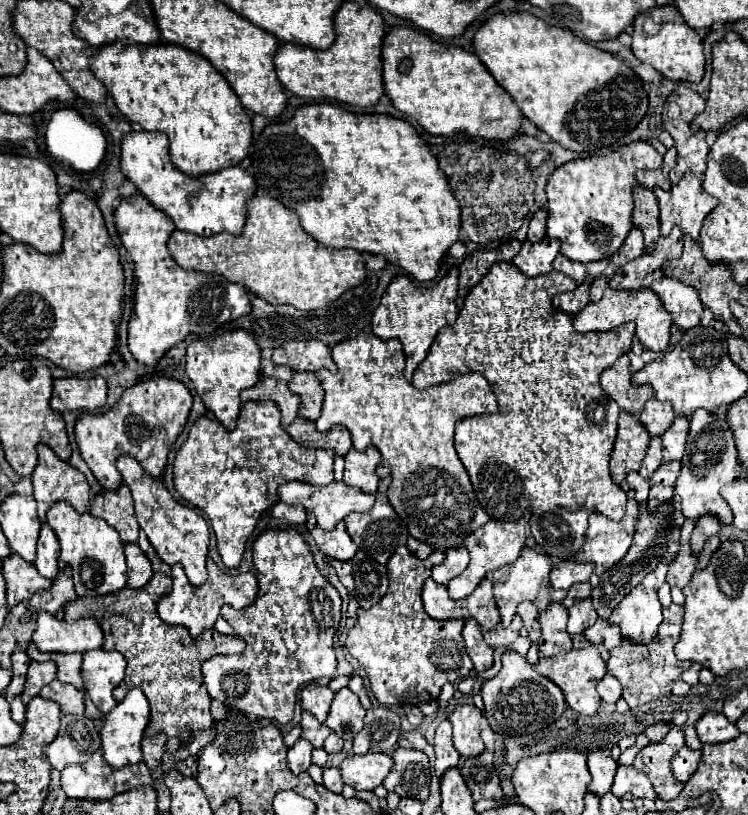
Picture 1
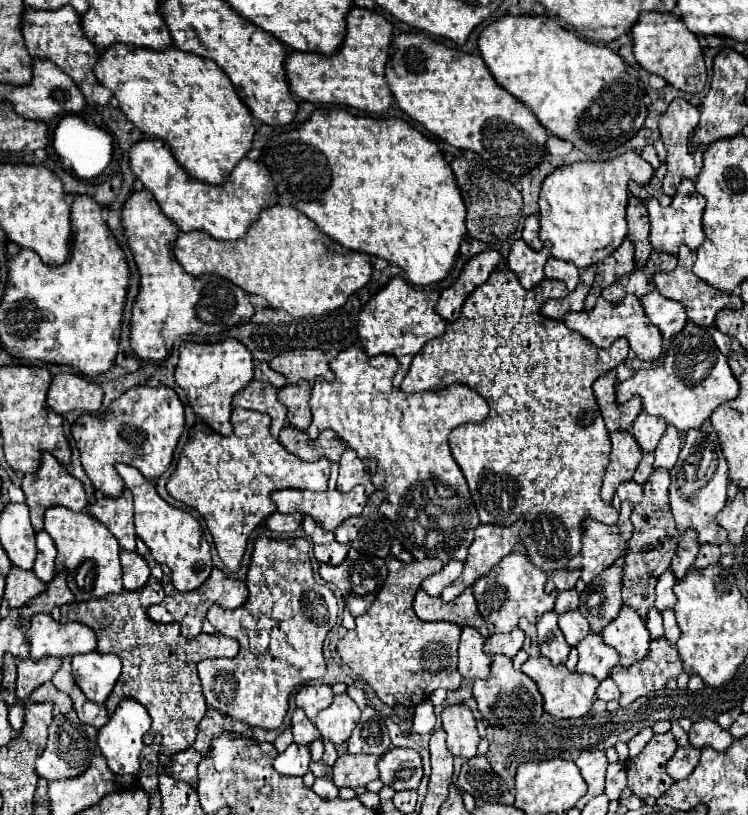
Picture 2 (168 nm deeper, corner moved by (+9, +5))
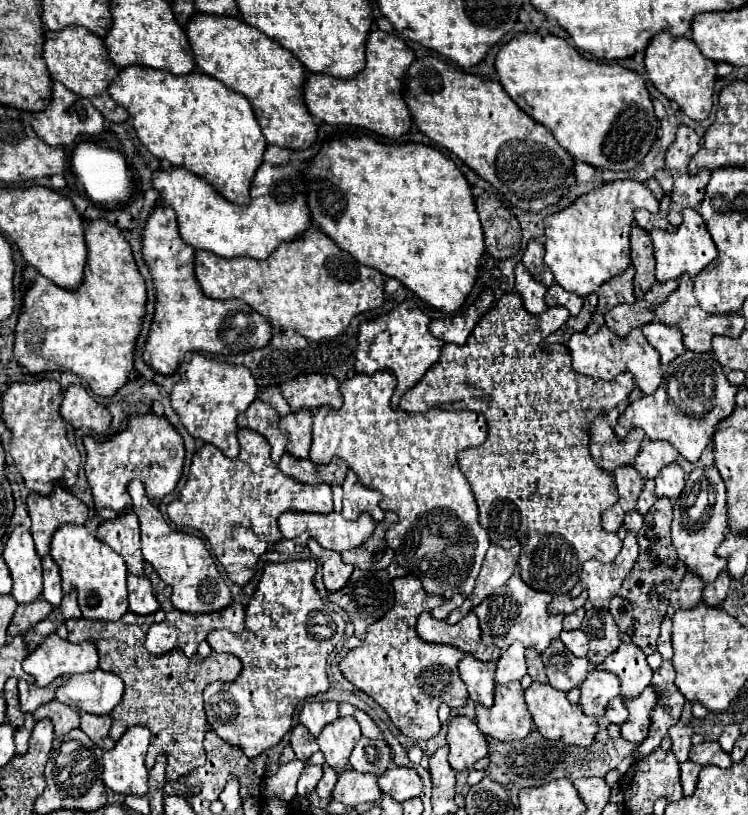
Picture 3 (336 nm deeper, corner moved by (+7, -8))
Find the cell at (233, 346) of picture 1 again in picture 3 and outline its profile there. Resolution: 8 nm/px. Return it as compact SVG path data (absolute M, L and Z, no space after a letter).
M194 353L192 361L186 367L184 379L172 387L170 401L182 425L194 439L202 439L204 443L218 447L226 457L236 459L240 453L236 439L236 417L246 411L248 405L256 399L256 391L258 387L246 367L212 361Z

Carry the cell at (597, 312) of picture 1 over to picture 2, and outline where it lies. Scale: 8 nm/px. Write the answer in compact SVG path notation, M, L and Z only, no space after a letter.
M634 294L624 296L620 302L606 302L600 296L592 310L582 310L578 314L570 312L566 314L564 322L570 330L580 332L586 340L594 342L598 348L606 348L616 338L624 336L630 342L630 348L634 350L634 354L642 360L654 360L662 354L662 334L658 334L658 328L646 318L646 312L642 310L642 302Z

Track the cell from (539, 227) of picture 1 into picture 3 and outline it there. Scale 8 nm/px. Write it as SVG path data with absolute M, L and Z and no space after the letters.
M530 241L528 243L528 249L526 249L526 253L524 253L524 257L522 257L522 263L524 263L524 267L536 277L536 279L540 279L546 287L550 287L554 281L544 281L544 277L540 277L542 273L544 273L544 245L542 243L538 243L538 241Z

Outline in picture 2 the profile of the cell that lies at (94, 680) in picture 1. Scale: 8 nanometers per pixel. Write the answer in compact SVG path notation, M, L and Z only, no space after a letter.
M76 654L72 658L72 670L76 684L86 694L88 700L102 704L106 702L112 686L116 684L120 676L122 662L114 654Z

